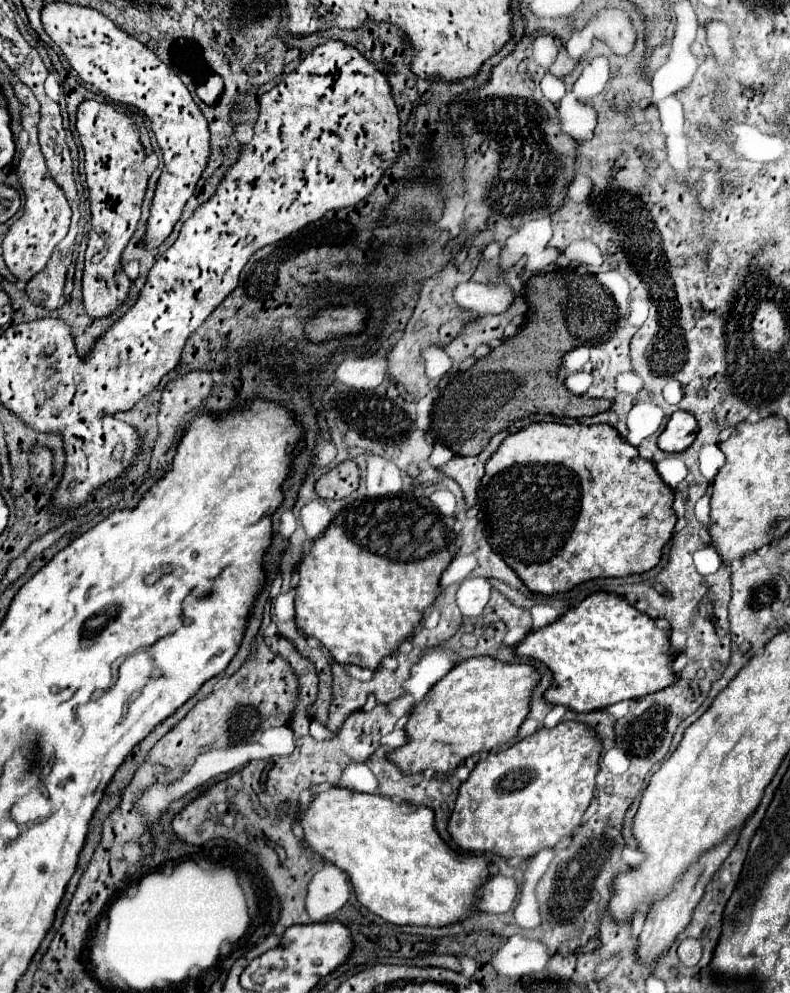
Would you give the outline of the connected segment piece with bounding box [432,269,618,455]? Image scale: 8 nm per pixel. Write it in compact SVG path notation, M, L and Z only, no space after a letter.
M556 269L554 273L532 277L526 287L528 293L524 297L528 301L530 311L520 333L506 339L500 347L492 349L492 353L480 359L472 369L458 373L454 379L450 379L434 403L432 433L436 441L448 445L452 451L456 451L456 455L478 455L496 433L514 425L514 421L534 413L544 413L554 417L590 417L608 411L612 405L612 401L582 401L582 397L570 393L564 387L564 381L558 377L558 371L562 369L562 357L570 349L602 339L604 335L614 331L618 307L612 295L598 283L596 277L580 275L576 269L574 271Z

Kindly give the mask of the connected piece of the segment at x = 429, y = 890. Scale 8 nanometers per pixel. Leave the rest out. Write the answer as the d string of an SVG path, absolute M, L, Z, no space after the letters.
M330 787L314 795L310 809L302 813L302 827L310 849L324 861L332 861L350 877L358 901L374 915L394 925L448 927L460 923L476 911L480 887L490 877L490 861L484 855L466 855L466 859L462 859L460 853L444 843L434 827L434 811L424 805Z

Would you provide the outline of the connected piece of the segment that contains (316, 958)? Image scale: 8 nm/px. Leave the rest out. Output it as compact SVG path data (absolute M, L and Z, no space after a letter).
M326 921L326 923L308 923L308 925L294 925L284 933L282 939L282 947L300 957L300 959L308 959L312 963L314 973L318 973L320 977L332 973L334 969L338 969L340 965L344 965L348 961L348 957L354 951L354 941L352 941L352 933L350 929L340 923L340 921Z

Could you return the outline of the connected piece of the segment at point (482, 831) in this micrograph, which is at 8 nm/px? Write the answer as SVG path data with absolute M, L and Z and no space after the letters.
M562 721L552 729L538 729L536 733L516 741L512 747L488 755L476 765L470 777L462 783L454 813L448 821L452 839L466 851L474 853L496 853L506 859L522 857L528 859L540 849L556 847L562 837L572 835L586 813L596 787L596 771L602 743L594 729L578 721Z

